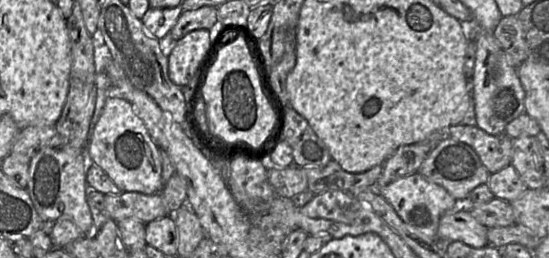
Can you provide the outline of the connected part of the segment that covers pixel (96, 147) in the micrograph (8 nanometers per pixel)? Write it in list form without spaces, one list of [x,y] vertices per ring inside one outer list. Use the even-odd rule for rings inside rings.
[[[108,97],[88,143],[89,156],[122,192],[146,195],[162,191],[162,160],[158,145],[149,135],[143,121],[130,102],[121,97]]]

